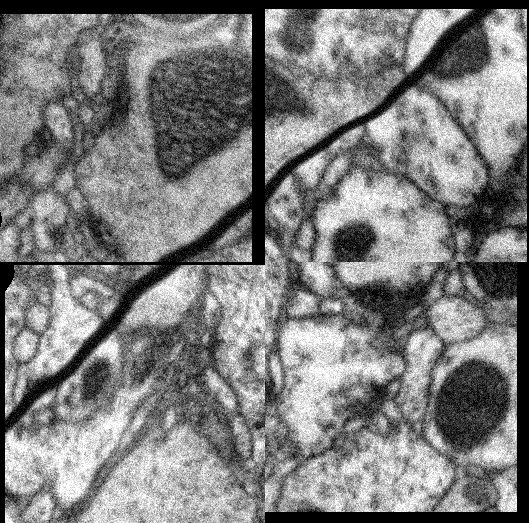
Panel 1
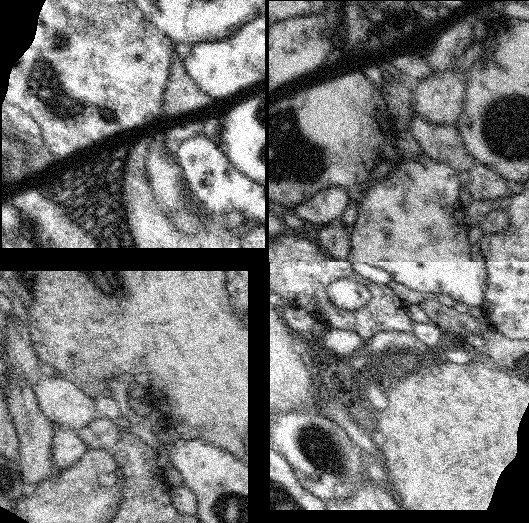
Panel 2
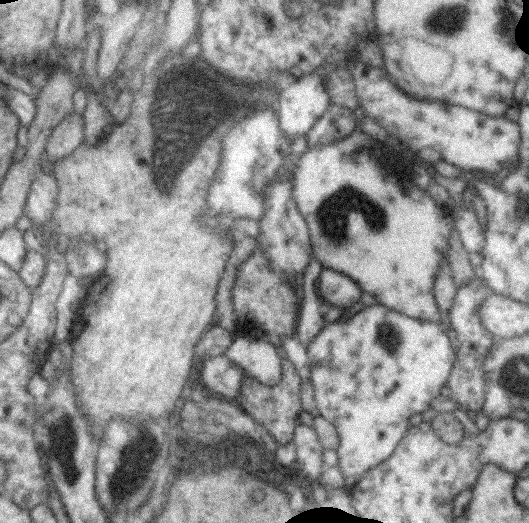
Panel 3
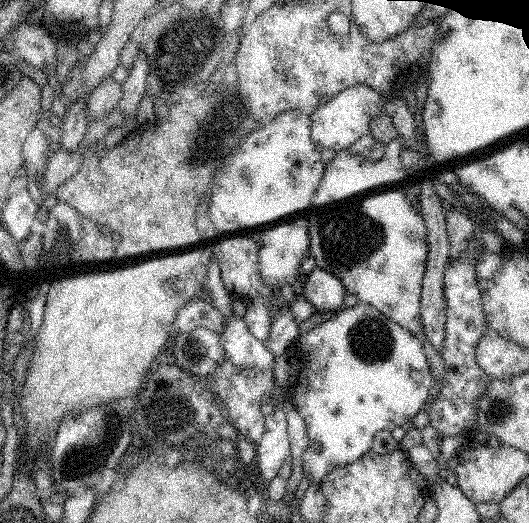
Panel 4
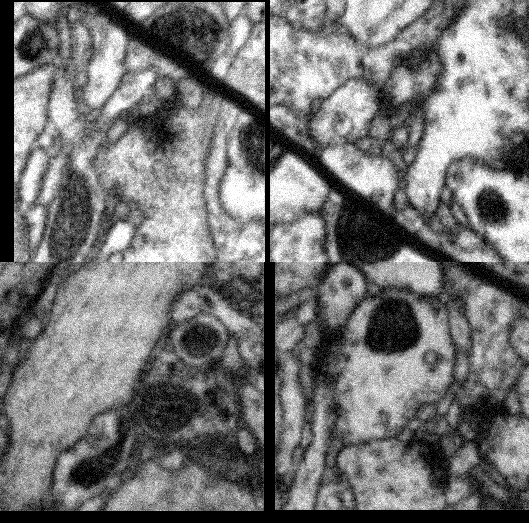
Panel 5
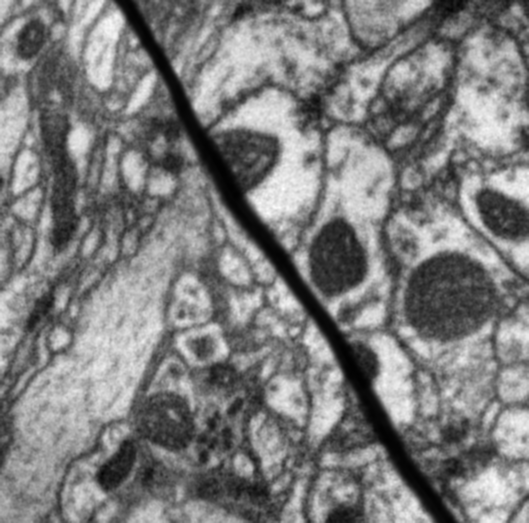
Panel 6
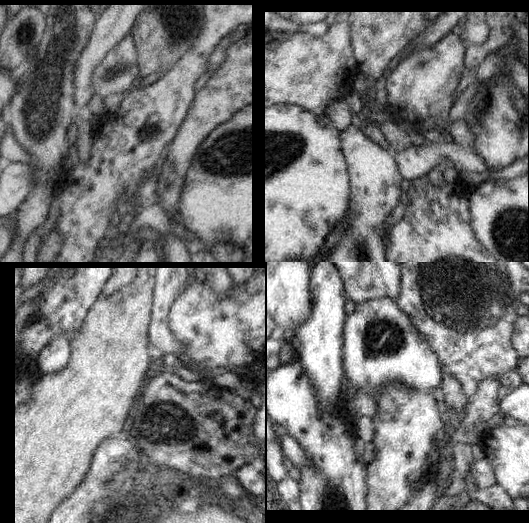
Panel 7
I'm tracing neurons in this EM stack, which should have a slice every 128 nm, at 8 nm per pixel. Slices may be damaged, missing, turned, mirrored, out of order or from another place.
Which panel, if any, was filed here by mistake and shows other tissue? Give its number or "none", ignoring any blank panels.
none

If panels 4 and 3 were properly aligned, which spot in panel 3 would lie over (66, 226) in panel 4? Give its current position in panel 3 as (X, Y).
(53, 241)

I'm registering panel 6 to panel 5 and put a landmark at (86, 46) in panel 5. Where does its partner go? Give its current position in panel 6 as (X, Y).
(76, 53)

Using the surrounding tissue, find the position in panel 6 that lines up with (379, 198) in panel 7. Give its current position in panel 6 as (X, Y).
(367, 200)

